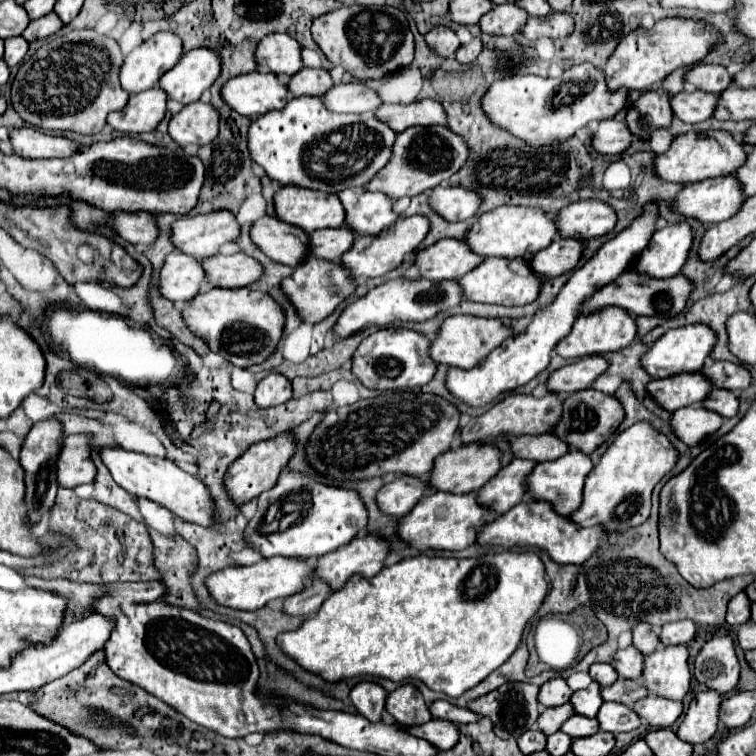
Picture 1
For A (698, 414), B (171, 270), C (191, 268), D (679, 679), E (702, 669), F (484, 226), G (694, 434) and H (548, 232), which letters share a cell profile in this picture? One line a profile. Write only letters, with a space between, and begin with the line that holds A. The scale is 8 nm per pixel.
A G
B C
D
E
F H

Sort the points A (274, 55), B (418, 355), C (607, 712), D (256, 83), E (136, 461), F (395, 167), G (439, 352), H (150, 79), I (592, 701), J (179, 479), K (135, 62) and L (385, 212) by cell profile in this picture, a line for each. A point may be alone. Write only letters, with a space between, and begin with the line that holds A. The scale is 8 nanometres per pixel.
A
B
C
D
E J
F
G
H K
I
L

